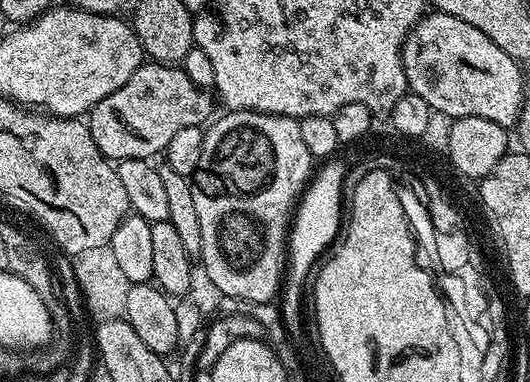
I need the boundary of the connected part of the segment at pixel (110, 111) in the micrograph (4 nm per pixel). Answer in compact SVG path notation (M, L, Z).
M146 61L116 93L108 93L104 101L94 106L88 115L88 126L100 153L107 159L150 161L155 158L153 155L165 152L168 141L180 129L202 127L215 114L215 100L212 95L210 100L210 95L207 88L196 86L181 66Z

